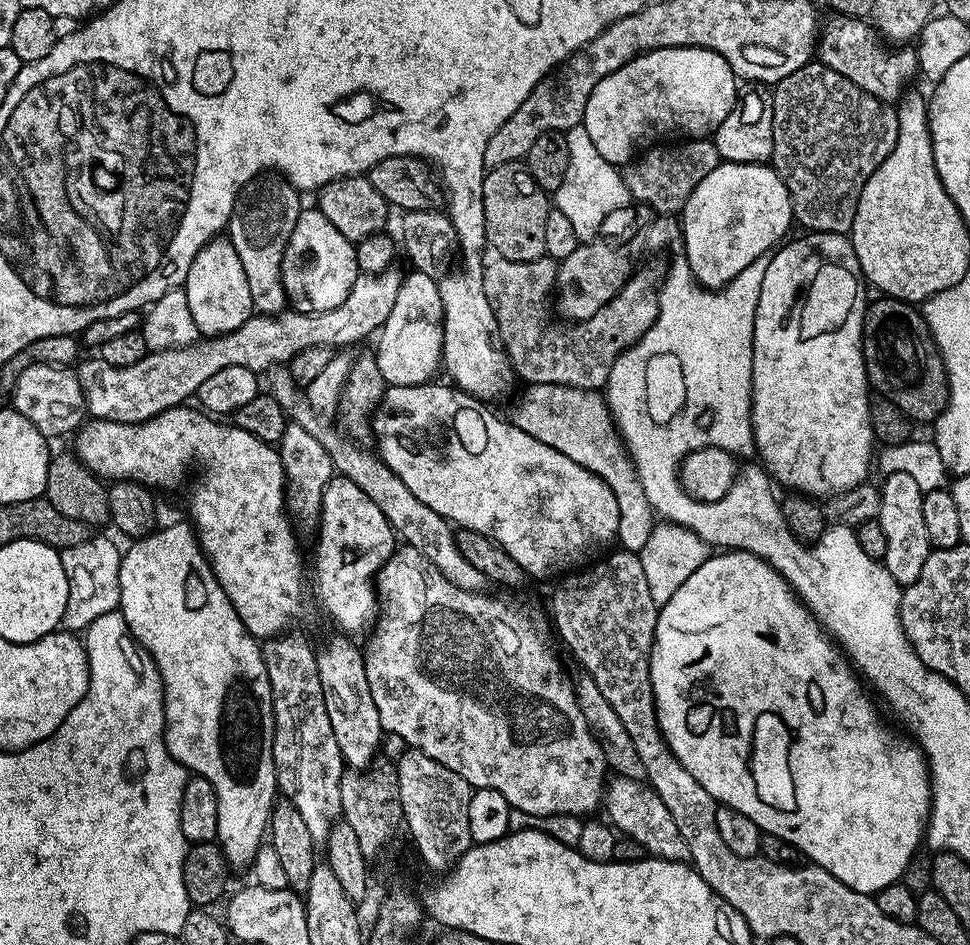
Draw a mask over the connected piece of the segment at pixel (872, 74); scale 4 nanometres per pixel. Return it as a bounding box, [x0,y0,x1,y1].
[818,14,918,102]

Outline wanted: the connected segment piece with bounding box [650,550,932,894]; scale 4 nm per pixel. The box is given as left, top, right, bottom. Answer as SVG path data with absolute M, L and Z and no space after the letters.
M724 550L719 554L709 555L708 560L702 562L702 566L698 566L698 570L694 570L694 574L690 574L690 578L686 578L686 582L682 582L682 586L678 586L678 590L674 590L670 602L659 605L656 613L656 633L654 634L652 653L650 654L650 682L652 683L652 693L656 703L658 726L666 738L674 758L678 758L678 762L682 762L682 766L686 770L690 770L690 774L694 774L694 782L698 782L698 786L702 786L702 790L706 790L706 794L710 794L717 805L733 808L742 814L746 814L746 818L750 818L750 822L754 822L760 828L761 833L777 836L778 838L786 838L786 842L790 842L801 854L805 857L809 856L812 859L809 861L815 867L825 868L830 874L834 874L834 878L838 878L838 882L850 886L850 890L875 894L881 892L886 886L897 883L903 877L900 875L907 870L908 863L911 862L912 855L916 852L916 847L922 844L922 837L928 827L928 814L932 811L932 778L928 775L928 761L924 759L924 752L920 749L919 744L911 739L908 739L909 741L903 740L900 736L888 736L883 722L880 721L879 714L876 713L875 706L872 705L873 697L870 695L869 689L867 687L864 689L860 685L860 682L862 683L861 677L854 671L848 657L844 655L839 647L834 646L833 641L826 635L820 621L804 605L804 601L796 595L790 585L765 560L749 552L741 552L739 550Z

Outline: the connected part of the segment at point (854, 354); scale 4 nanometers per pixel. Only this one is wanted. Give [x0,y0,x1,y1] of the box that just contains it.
[752,235,874,498]

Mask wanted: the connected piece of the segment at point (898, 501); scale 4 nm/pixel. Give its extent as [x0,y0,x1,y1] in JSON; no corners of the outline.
[878,473,933,586]

